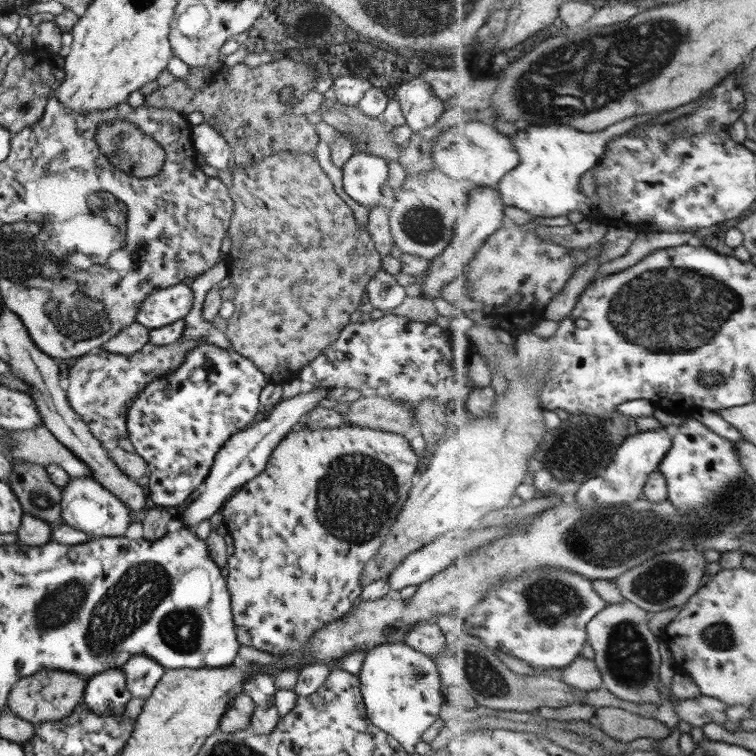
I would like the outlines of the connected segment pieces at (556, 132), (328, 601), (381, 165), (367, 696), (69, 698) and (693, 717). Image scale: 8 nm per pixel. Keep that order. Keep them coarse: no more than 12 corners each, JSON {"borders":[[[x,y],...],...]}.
{"borders":[[[656,115],[593,134],[530,126],[512,139],[521,163],[498,186],[535,217],[592,216],[582,192],[613,138]],[[300,427],[220,510],[241,646],[304,650],[363,591],[419,472]],[[355,152],[341,168],[346,194],[368,210],[380,191],[388,161]],[[403,641],[357,674],[372,724],[410,753],[448,713],[434,660]],[[40,669],[7,705],[22,720],[61,721],[83,703],[87,680]],[[702,695],[674,704],[681,720],[703,727],[728,722],[726,702]]]}

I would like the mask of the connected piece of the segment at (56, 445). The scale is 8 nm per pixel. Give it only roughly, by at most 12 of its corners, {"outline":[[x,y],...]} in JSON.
{"outline":[[44,425],[8,431],[12,461],[57,464],[71,478],[93,476]]}

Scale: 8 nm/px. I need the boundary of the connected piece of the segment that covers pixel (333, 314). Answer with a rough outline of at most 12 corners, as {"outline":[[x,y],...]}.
{"outline":[[315,152],[231,164],[225,335],[270,384],[382,258]]}

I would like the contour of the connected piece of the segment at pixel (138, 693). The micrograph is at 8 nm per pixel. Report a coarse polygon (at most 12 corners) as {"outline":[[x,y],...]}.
{"outline":[[146,655],[123,666],[132,697],[146,700],[165,668]]}

